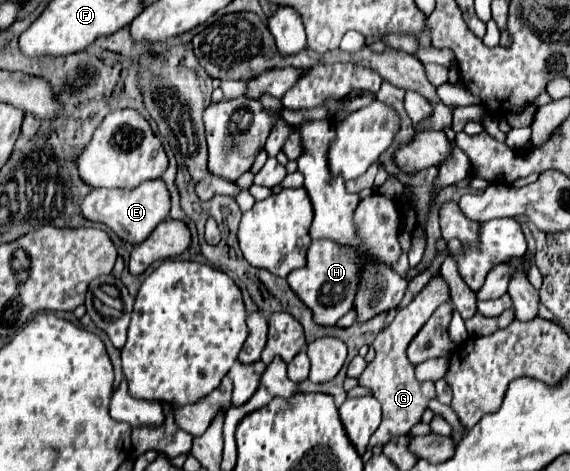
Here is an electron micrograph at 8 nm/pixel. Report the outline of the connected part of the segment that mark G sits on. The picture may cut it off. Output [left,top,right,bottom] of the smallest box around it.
[359,276,449,448]

